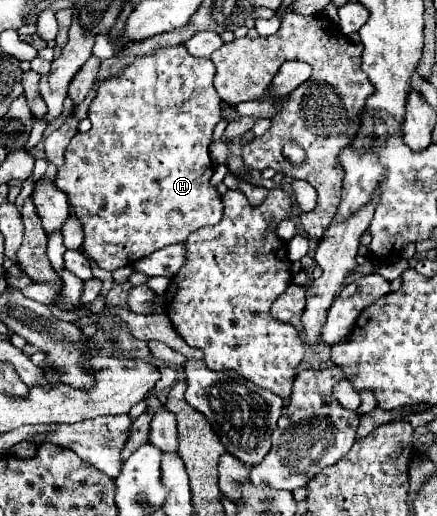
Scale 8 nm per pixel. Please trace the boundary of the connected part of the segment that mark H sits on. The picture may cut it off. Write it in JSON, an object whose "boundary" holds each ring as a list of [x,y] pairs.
{"boundary":[[[176,45],[176,47],[164,47],[164,49],[158,49],[146,57],[140,57],[136,59],[120,77],[112,77],[108,81],[104,81],[94,97],[94,101],[90,103],[90,109],[88,109],[88,119],[92,123],[90,131],[86,133],[80,133],[80,135],[74,135],[70,145],[66,147],[66,153],[64,153],[64,167],[58,169],[56,173],[56,187],[62,189],[66,195],[68,195],[68,201],[70,201],[70,209],[72,209],[72,215],[78,217],[78,221],[82,223],[82,229],[84,229],[84,243],[82,243],[82,251],[102,269],[106,271],[114,271],[114,269],[120,269],[120,267],[126,267],[126,265],[132,265],[136,263],[138,259],[166,247],[166,245],[174,245],[174,243],[184,243],[186,237],[200,229],[200,227],[208,227],[208,225],[214,225],[222,219],[222,201],[220,201],[220,195],[218,191],[210,185],[210,177],[214,173],[214,163],[210,159],[210,151],[208,151],[208,145],[212,141],[212,131],[216,127],[216,123],[222,119],[222,99],[218,97],[214,85],[212,85],[212,79],[214,79],[214,63],[210,59],[196,59],[192,57],[184,45]]]}

